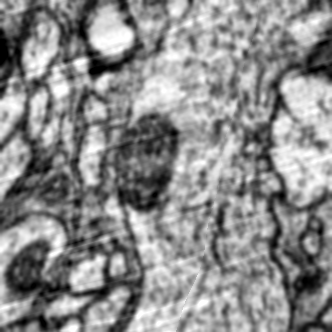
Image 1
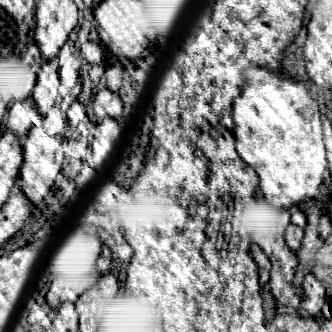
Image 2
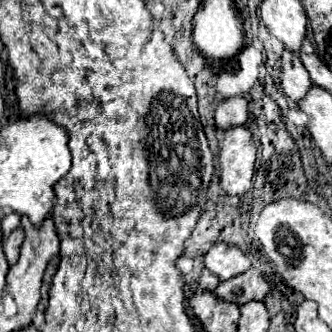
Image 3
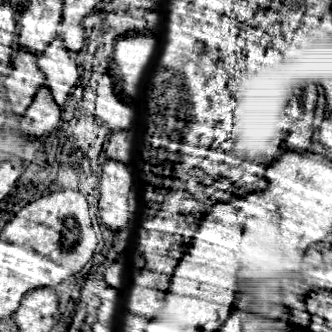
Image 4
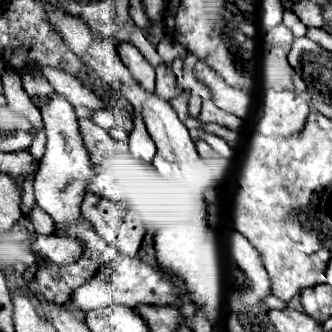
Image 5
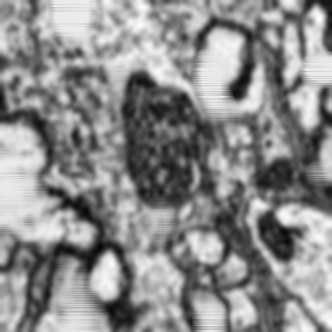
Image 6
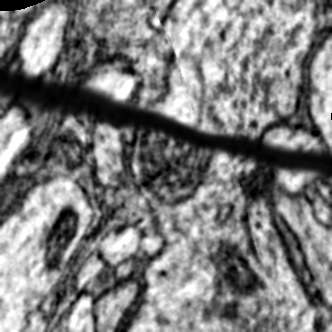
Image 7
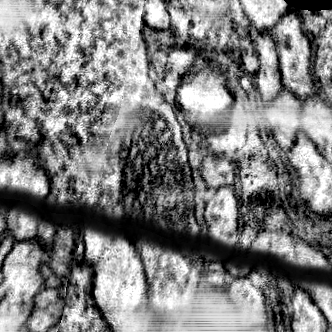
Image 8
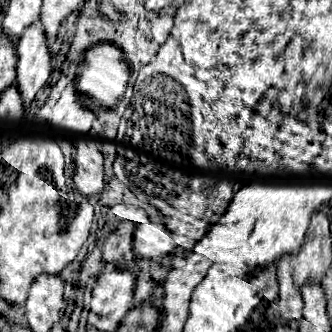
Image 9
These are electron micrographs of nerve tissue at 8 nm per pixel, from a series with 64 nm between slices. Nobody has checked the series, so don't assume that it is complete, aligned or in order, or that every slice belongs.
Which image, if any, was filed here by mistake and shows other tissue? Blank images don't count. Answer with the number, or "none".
5

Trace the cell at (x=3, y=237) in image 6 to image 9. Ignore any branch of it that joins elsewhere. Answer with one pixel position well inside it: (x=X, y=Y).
(x=317, y=252)

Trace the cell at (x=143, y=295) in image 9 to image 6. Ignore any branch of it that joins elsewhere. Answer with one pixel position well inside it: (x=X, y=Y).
(x=204, y=276)

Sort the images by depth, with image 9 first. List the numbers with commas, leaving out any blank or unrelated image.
9, 4, 8, 6, 7, 3, 2, 1

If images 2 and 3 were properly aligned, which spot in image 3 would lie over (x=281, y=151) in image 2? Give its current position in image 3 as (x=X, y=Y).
(x=29, y=168)

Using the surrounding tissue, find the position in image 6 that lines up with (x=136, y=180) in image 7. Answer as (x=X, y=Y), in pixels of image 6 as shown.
(x=198, y=179)

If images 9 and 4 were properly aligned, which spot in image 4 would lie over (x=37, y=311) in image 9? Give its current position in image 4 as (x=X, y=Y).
(x=32, y=313)

